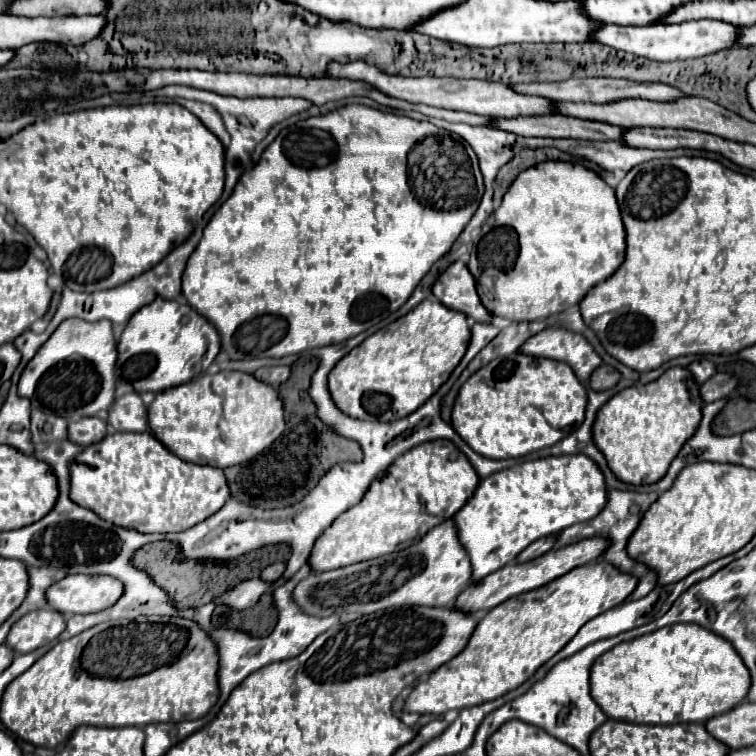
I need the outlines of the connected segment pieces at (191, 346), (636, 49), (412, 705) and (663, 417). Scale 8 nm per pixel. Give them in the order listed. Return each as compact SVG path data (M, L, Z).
M155 299L155 303L141 307L129 321L127 327L121 333L121 339L117 343L117 365L115 365L115 375L117 383L129 383L137 393L159 393L163 389L187 383L193 377L199 377L205 373L205 369L213 363L213 359L219 353L219 335L215 327L207 325L207 319L199 315L193 307L189 305L179 305L175 301L163 301Z
M701 19L701 21L687 21L679 25L661 25L653 23L647 27L619 27L619 25L603 25L595 27L591 33L591 41L597 41L607 47L615 47L625 53L633 53L653 61L677 61L677 59L695 59L715 53L719 49L727 49L735 45L737 27L729 23L715 21L715 19Z
M591 561L539 589L503 601L477 623L459 655L413 687L403 709L419 715L443 715L449 709L475 707L501 697L561 651L589 619L623 603L633 589L635 577L621 573L607 561Z
M671 367L667 369L659 379L647 383L647 385L631 385L615 393L599 411L593 423L593 443L595 447L605 455L609 469L613 475L629 485L649 485L659 481L683 443L695 433L695 427L701 419L701 407L703 401L699 399L699 387L691 381L689 371L683 367Z

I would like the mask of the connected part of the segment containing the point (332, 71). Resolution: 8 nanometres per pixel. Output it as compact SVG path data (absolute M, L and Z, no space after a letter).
M357 59L353 63L337 63L331 61L325 69L327 79L351 79L351 81L363 81L379 91L383 91L389 97L403 99L409 103L423 103L431 107L441 109L453 109L453 111L465 111L485 117L515 117L515 115L543 115L553 113L551 101L543 97L529 97L519 95L511 91L507 85L491 83L491 81L479 81L479 79L455 79L455 77L399 77L399 75L387 75L379 71L377 67Z

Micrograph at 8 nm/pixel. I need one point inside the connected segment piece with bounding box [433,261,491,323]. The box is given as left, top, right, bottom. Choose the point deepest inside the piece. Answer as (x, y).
(454, 287)

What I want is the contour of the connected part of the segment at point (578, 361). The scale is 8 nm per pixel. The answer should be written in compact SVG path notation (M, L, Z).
M557 325L547 327L545 331L539 331L537 335L529 337L519 347L519 351L525 355L547 357L567 363L583 385L589 383L591 371L601 365L601 357L593 351L593 347L583 335Z

